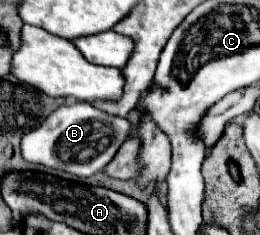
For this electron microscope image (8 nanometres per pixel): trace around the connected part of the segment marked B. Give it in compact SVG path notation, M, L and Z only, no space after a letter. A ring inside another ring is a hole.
M74 101L54 109L38 129L28 131L22 137L22 155L26 161L38 165L68 171L76 177L90 177L112 161L120 145L128 139L130 131L132 123L128 119L108 115L92 103Z

